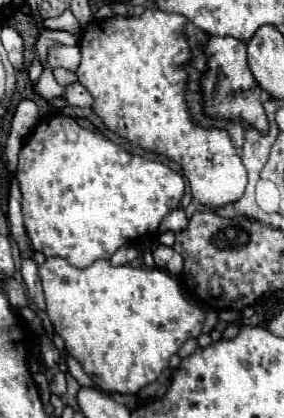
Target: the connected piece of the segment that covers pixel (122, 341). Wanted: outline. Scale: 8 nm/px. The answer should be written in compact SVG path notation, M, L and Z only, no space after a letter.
M50 257L38 267L46 313L54 331L64 339L66 351L84 367L84 373L106 393L136 395L142 387L156 381L168 361L184 341L196 339L204 327L204 311L180 291L178 281L158 267L112 266L106 259L94 261L86 269L76 269L60 257Z

